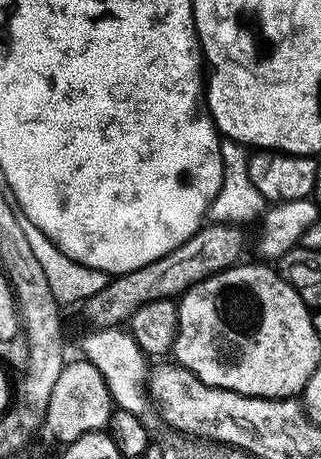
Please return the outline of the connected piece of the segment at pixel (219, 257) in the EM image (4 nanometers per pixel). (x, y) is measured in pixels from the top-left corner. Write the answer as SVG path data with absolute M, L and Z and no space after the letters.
M208 223L200 228L182 247L162 255L162 259L154 259L154 263L146 263L146 267L138 267L138 271L121 273L113 276L98 295L83 302L84 317L92 324L93 330L110 329L125 324L138 307L151 301L170 301L179 298L190 287L207 277L230 269L241 260L240 252L244 249L244 237L234 225Z

